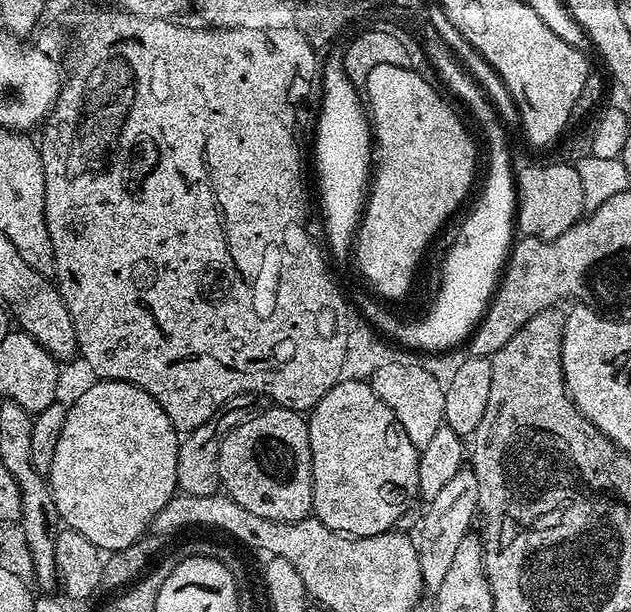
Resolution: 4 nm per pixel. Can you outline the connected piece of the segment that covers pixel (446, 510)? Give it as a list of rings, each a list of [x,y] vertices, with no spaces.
[[[462,468],[435,496],[430,497],[429,506],[426,505],[417,530],[422,580],[424,587],[430,593],[435,594],[440,584],[445,582],[446,573],[450,569],[450,564],[453,563],[458,547],[470,533],[471,522],[478,513],[479,496],[475,472],[470,468]]]

